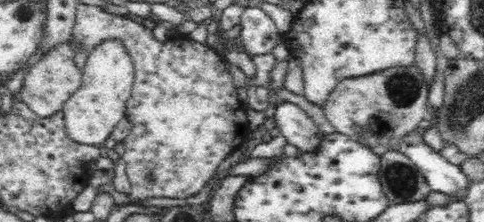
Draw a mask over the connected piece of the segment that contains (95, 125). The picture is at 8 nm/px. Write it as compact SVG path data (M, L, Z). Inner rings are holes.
M108 39L96 46L88 55L80 88L61 109L64 113L66 134L82 145L103 146L106 139L111 137L116 124L125 117L126 103L133 92L133 75L133 59L120 40Z

